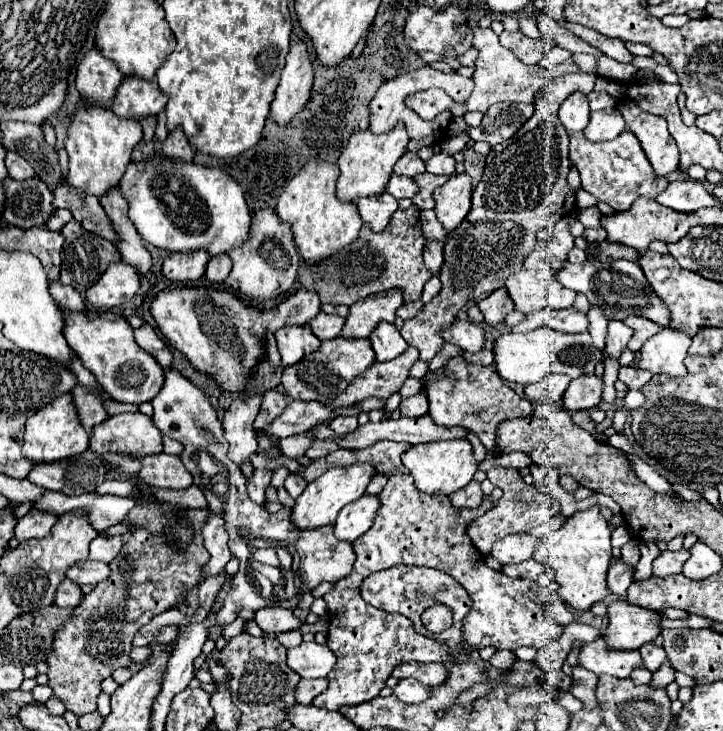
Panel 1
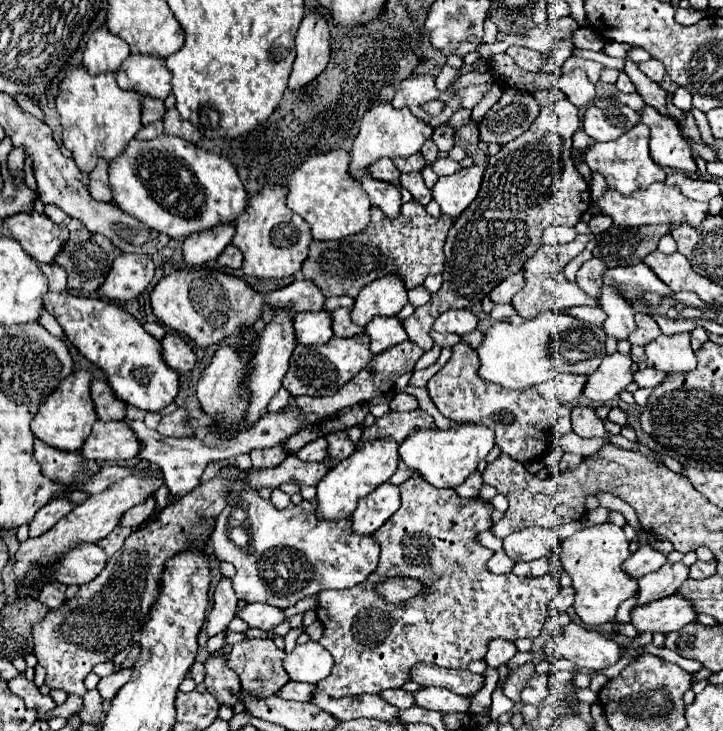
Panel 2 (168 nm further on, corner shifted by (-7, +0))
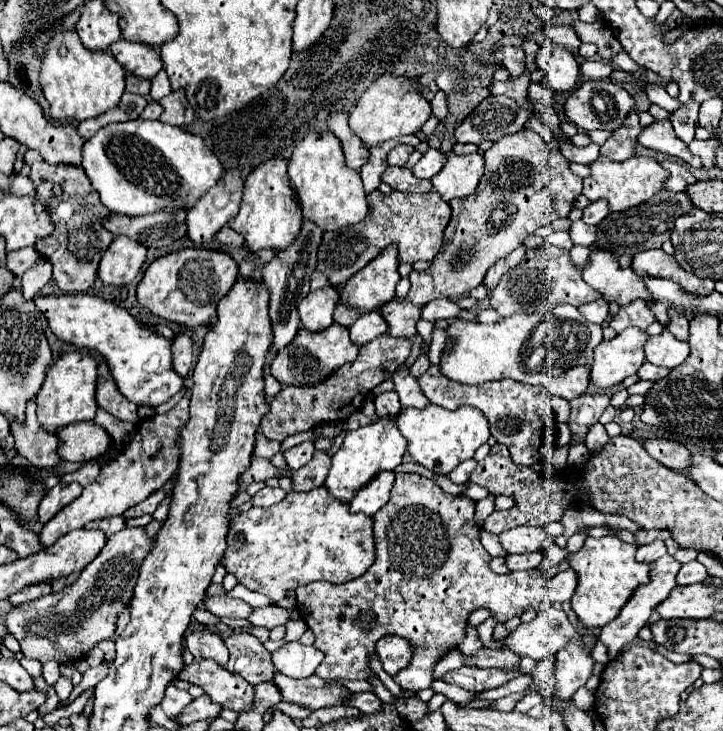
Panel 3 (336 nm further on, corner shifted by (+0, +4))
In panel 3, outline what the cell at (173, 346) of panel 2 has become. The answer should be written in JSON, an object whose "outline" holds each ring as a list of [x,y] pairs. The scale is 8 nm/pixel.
{"outline":[[[175,334],[173,344],[171,344],[171,352],[173,352],[173,368],[175,368],[175,372],[185,378],[187,372],[191,370],[191,366],[193,366],[191,338],[187,334]]]}

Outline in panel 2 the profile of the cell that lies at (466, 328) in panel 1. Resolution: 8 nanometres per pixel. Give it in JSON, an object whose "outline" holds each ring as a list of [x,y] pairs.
{"outline":[[[468,308],[446,310],[434,322],[434,330],[436,332],[456,332],[456,334],[464,336],[464,334],[470,334],[472,330],[476,330],[476,324],[478,324],[478,318]]]}

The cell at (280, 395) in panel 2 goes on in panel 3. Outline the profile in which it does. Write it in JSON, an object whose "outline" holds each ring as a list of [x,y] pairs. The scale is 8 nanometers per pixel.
{"outline":[[[265,374],[265,400],[271,402],[279,390],[281,390],[281,384],[271,374]]]}

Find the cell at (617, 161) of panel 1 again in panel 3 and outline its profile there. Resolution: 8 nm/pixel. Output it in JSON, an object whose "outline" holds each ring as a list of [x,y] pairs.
{"outline":[[[635,110],[629,112],[625,124],[621,128],[617,128],[617,132],[611,134],[611,138],[607,138],[607,142],[601,146],[599,154],[615,160],[615,162],[623,162],[631,156],[635,156],[635,144],[637,144],[637,136],[641,134],[641,124],[639,124],[639,116]]]}

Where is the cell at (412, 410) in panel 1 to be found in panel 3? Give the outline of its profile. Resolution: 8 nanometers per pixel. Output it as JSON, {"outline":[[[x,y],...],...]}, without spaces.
{"outline":[[[383,392],[375,398],[375,408],[379,416],[385,414],[397,414],[399,412],[399,396],[397,392]]]}

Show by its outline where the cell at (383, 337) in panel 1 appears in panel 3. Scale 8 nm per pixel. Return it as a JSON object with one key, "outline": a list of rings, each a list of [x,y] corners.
{"outline":[[[367,312],[357,318],[357,322],[349,328],[349,332],[351,332],[351,340],[357,346],[363,346],[363,344],[371,342],[373,338],[385,334],[387,322],[383,316],[379,316],[379,312]]]}

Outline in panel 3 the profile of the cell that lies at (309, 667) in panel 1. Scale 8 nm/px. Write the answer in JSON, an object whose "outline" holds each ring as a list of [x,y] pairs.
{"outline":[[[287,642],[273,652],[275,670],[289,678],[309,678],[321,664],[321,650],[313,646],[303,646],[301,642]]]}

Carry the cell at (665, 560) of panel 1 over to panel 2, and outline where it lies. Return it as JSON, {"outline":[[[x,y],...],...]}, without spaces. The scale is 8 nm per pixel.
{"outline":[[[682,562],[664,564],[660,570],[650,572],[648,576],[642,576],[638,580],[640,590],[638,590],[636,604],[642,606],[652,600],[660,600],[660,598],[676,594],[686,578],[688,578],[688,566],[684,566]]]}

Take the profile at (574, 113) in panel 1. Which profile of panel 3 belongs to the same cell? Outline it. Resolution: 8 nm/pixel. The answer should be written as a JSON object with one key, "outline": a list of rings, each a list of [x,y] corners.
{"outline":[[[545,40],[543,44],[545,46],[541,46],[537,54],[537,68],[545,75],[543,84],[557,94],[573,92],[573,88],[579,86],[579,62],[569,50],[551,40]]]}

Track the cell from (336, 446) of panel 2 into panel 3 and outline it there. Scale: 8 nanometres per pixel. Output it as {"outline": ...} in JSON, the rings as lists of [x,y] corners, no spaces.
{"outline":[[[315,450],[313,460],[309,464],[305,464],[303,468],[299,468],[297,472],[293,472],[293,476],[291,476],[293,490],[307,492],[311,488],[323,486],[325,476],[329,474],[329,464],[331,464],[329,452],[327,450]]]}

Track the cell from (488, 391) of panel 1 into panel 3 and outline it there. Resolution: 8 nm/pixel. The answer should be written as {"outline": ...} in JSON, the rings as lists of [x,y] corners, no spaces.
{"outline":[[[431,366],[423,376],[419,376],[419,386],[421,392],[429,398],[431,404],[455,410],[459,406],[475,406],[479,408],[491,428],[491,434],[497,438],[497,442],[505,444],[511,452],[511,458],[515,464],[521,466],[531,466],[539,460],[545,460],[547,454],[551,452],[553,436],[551,426],[555,430],[555,414],[549,406],[549,392],[541,386],[531,386],[531,384],[521,384],[515,380],[495,380],[495,382],[483,382],[475,386],[467,386],[461,382],[453,382],[443,376],[439,366]]]}

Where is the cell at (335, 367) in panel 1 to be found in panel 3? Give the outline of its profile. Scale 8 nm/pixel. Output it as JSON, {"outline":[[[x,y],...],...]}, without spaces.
{"outline":[[[333,324],[321,332],[307,332],[299,330],[297,336],[289,346],[277,352],[271,374],[283,384],[283,386],[315,386],[323,382],[329,374],[333,374],[337,368],[341,368],[347,362],[353,362],[359,354],[359,346],[351,342],[349,330],[345,326]]]}

